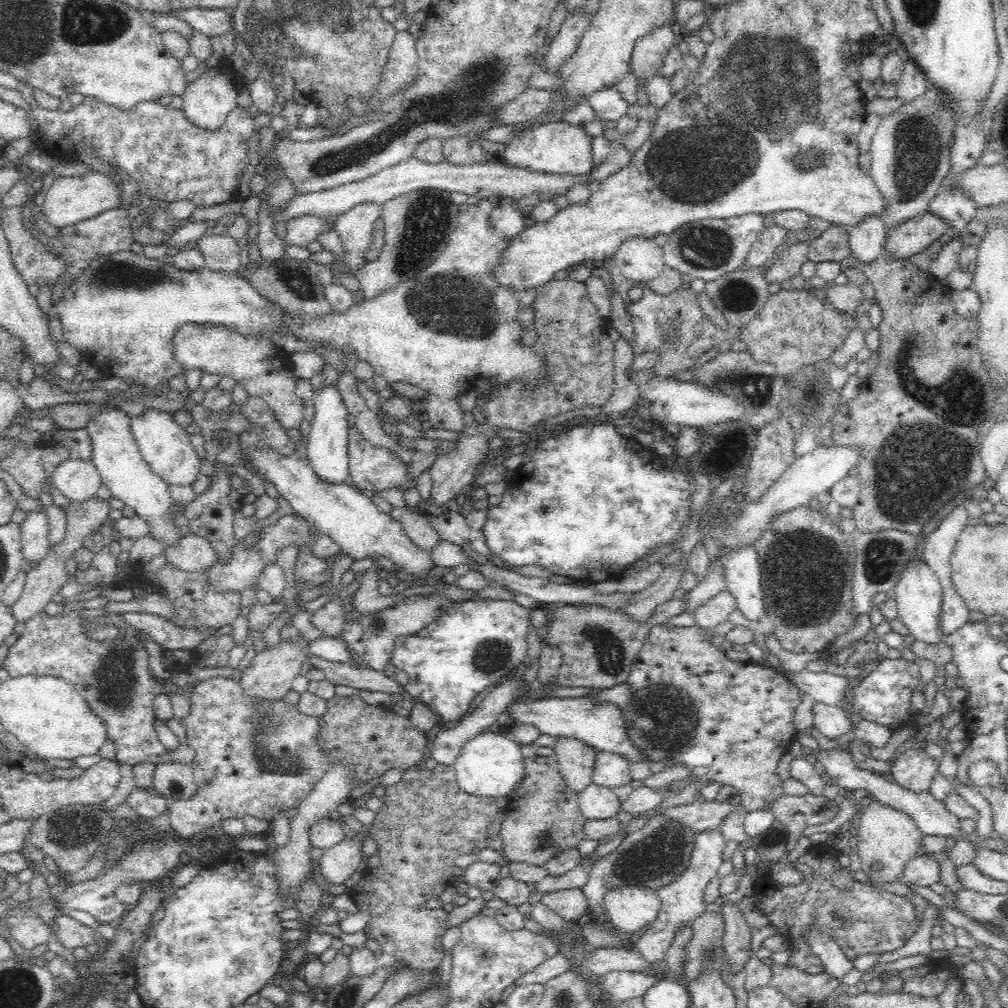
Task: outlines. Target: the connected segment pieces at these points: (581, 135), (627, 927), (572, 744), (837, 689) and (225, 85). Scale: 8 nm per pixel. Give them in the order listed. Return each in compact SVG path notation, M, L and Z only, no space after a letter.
M548 121L524 130L507 144L503 154L504 163L532 172L560 174L562 176L584 176L595 167L592 160L592 138L582 126L566 121Z
M622 887L608 890L603 908L620 934L628 935L651 923L659 913L661 902L657 891L644 887Z
M560 737L553 747L559 773L568 789L582 792L592 782L597 750L574 738Z
M808 670L802 673L792 674L786 672L789 681L794 682L800 692L810 694L815 703L832 706L841 709L841 702L846 700L852 687L851 680L844 676L832 675L828 672L819 674L812 673Z
M224 56L218 66L209 67L198 79L189 83L181 97L183 99L182 111L190 124L204 130L218 130L226 122L228 114L237 106L236 99L238 93L242 90L239 75L234 70L228 57Z

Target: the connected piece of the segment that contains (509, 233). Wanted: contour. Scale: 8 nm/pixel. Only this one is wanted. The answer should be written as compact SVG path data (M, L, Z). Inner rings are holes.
M498 201L490 215L492 229L502 233L508 241L518 237L528 224L522 212L511 201Z

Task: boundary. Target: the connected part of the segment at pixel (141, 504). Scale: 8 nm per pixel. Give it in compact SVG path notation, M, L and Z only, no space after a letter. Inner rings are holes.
M104 407L96 412L84 426L90 432L89 439L93 446L91 461L99 472L101 485L110 489L111 500L135 510L136 516L148 521L148 534L160 539L168 548L174 546L181 537L178 527L169 516L173 503L170 486L155 474L140 454L130 428L132 420L126 412L112 407Z

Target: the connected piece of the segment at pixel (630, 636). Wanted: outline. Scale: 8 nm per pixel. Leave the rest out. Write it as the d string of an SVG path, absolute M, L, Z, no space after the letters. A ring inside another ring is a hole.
M686 594L682 598L673 598L668 602L664 602L664 604L660 604L646 624L638 624L633 618L629 618L627 614L624 614L623 611L611 610L596 604L589 607L586 604L565 604L565 606L555 608L554 611L550 610L550 619L541 635L542 645L550 645L550 647L558 645L558 649L562 651L562 664L554 683L568 688L584 687L593 689L613 688L625 684L630 677L634 659L640 652L650 627L664 625L670 618L674 618L678 614L684 614L684 600L686 600Z

